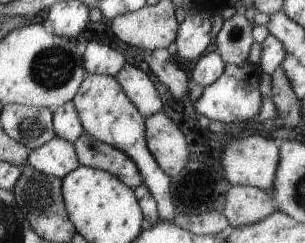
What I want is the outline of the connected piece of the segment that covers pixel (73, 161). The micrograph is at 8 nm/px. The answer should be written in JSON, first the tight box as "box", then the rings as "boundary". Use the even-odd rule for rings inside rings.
{"box":[27,136,81,179],"boundary":[[[57,136],[33,150],[27,164],[41,173],[62,179],[81,166],[79,155],[72,142]]]}

